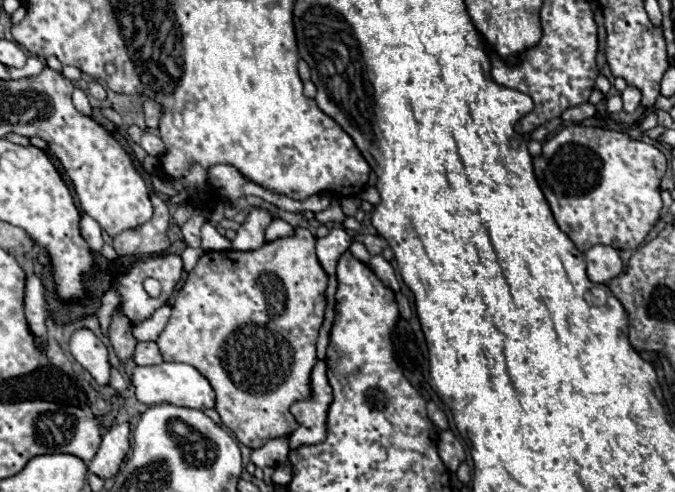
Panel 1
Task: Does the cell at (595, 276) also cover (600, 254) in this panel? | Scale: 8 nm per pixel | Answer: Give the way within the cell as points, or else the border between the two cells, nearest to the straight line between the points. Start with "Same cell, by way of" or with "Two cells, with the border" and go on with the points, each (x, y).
Same cell, by way of (600, 266)

